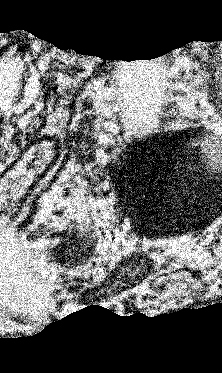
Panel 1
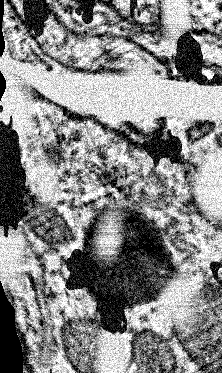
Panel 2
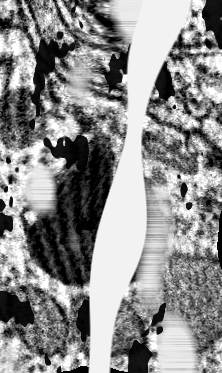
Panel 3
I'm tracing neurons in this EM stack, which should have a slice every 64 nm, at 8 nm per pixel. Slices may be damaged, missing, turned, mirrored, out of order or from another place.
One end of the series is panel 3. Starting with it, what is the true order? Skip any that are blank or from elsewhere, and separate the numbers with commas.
3, 1, 2

